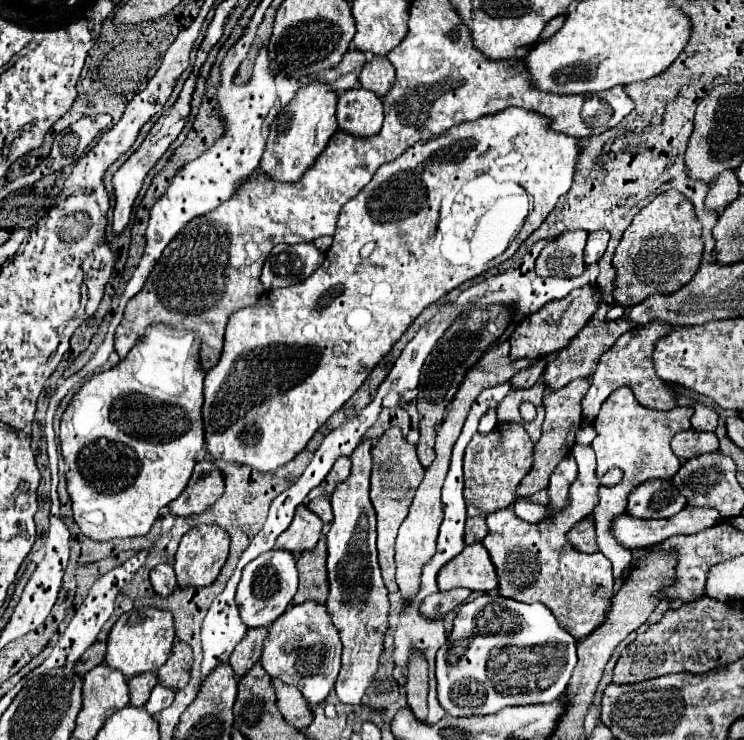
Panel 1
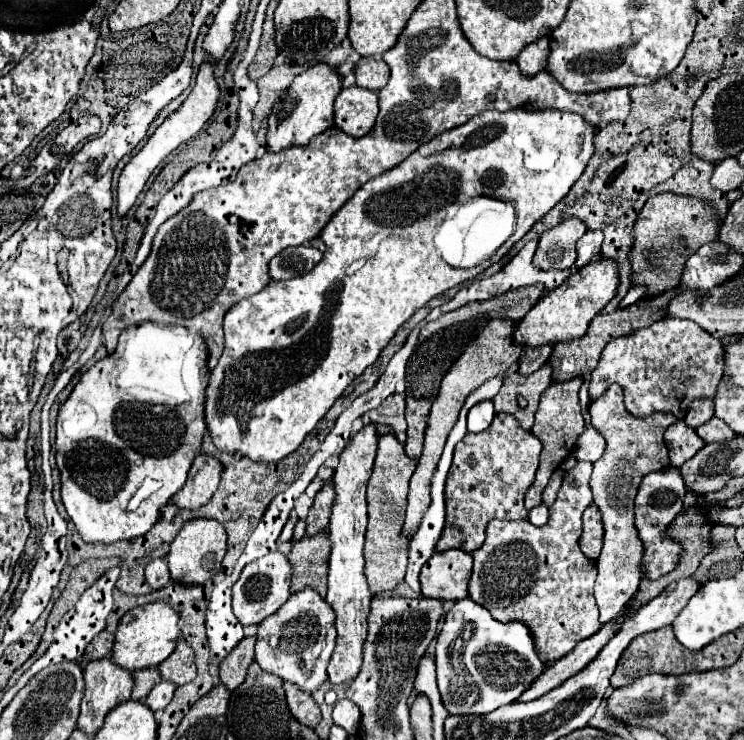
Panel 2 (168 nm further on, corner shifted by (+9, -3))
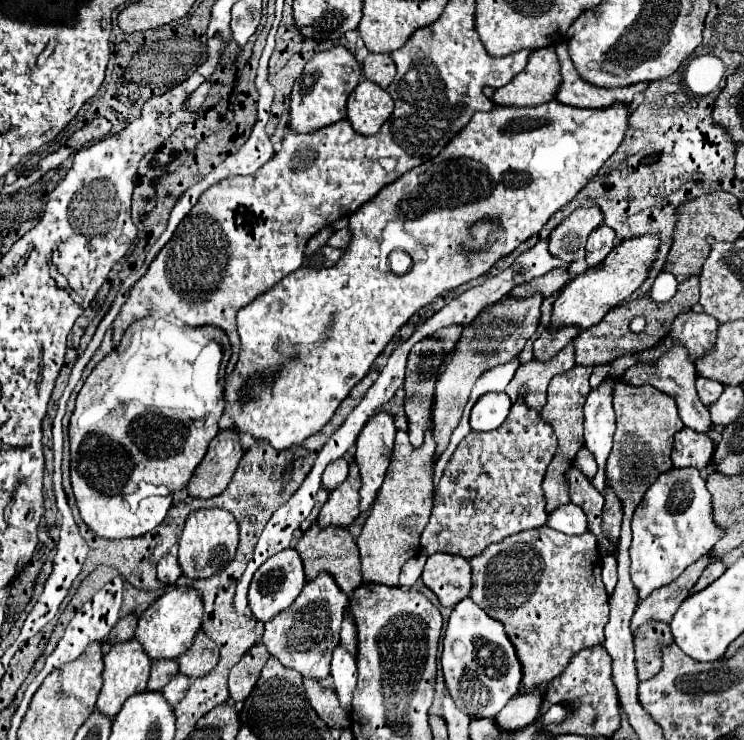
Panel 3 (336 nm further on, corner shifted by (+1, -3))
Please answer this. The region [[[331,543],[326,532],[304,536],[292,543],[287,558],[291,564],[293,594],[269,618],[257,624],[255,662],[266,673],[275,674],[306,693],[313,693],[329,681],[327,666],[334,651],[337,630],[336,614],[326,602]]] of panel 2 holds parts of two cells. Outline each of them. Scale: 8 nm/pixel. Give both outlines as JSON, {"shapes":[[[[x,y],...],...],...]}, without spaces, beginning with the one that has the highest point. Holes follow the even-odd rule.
{"shapes":[[[[326,532],[293,541],[287,556],[292,568],[291,591],[297,593],[310,587],[326,597],[330,554],[331,543]]],[[[306,587],[293,593],[285,604],[269,618],[257,624],[255,662],[266,673],[275,674],[306,693],[313,693],[329,681],[327,666],[334,651],[337,630],[336,614],[316,590]]]]}

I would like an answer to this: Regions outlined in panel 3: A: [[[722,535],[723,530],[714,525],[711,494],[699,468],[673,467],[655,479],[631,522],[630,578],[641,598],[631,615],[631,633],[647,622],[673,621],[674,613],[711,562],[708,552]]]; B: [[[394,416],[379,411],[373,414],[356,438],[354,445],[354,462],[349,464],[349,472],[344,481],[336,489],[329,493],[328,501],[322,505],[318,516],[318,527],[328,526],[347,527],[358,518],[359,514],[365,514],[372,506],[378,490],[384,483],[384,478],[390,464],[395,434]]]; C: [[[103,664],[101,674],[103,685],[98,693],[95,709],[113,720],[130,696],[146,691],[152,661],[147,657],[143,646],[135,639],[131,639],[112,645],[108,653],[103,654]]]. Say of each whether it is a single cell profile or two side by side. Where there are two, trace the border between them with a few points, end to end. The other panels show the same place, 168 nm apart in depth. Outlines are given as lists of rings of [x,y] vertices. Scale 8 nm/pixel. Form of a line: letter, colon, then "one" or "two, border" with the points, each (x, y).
A: two, border (707, 555), (702, 555), (666, 585), (653, 589), (641, 599)
B: two, border (355, 461), (360, 481), (358, 487), (359, 513)
C: one

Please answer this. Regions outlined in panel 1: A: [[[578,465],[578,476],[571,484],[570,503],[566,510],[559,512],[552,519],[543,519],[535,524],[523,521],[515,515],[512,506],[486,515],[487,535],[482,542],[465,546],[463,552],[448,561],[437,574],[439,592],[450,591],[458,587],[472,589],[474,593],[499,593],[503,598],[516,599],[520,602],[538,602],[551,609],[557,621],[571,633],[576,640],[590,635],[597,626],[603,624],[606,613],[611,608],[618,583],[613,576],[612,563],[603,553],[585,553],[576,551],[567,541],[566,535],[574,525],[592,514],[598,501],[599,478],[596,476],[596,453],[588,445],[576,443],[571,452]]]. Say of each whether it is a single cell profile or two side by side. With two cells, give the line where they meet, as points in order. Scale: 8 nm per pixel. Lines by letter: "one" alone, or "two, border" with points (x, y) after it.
A: two, border (482, 541), (497, 576), (497, 592)

